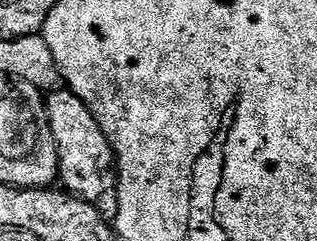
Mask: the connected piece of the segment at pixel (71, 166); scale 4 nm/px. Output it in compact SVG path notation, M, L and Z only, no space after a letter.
M68 88L49 95L50 127L58 145L58 172L63 187L73 197L99 200L116 186L116 155L96 116L84 100Z

